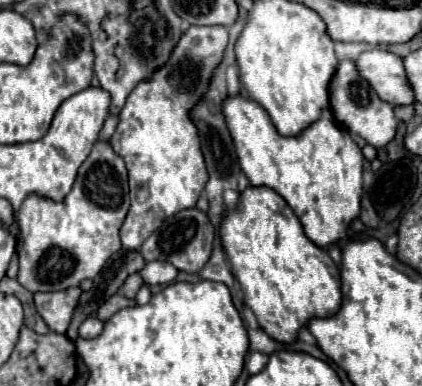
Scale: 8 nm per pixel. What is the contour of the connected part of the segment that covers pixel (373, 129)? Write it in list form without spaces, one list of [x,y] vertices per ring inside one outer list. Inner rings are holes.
[[[350,59],[340,61],[338,71],[330,83],[330,111],[340,125],[344,125],[350,133],[360,135],[366,143],[370,143],[376,149],[386,147],[396,137],[398,121],[394,117],[392,105],[388,105],[376,95],[370,83],[360,75],[356,63]]]

